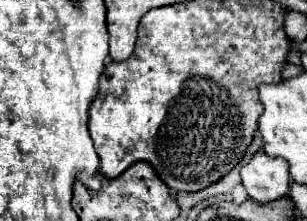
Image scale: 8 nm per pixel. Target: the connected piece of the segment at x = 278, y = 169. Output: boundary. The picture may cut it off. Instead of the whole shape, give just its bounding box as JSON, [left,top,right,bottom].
[242,150,288,204]

